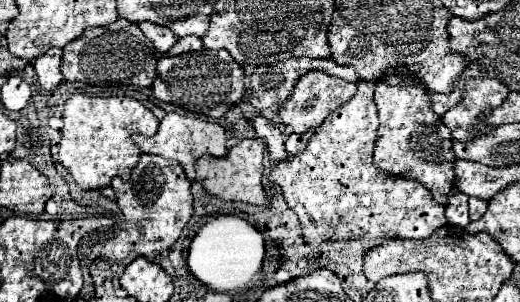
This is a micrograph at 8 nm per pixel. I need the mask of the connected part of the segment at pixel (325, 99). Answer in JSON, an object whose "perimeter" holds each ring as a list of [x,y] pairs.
{"perimeter":[[[315,69],[299,77],[299,81],[295,83],[295,89],[291,91],[291,97],[279,105],[279,119],[283,125],[291,125],[293,133],[301,135],[309,129],[319,127],[327,119],[329,113],[333,113],[339,105],[345,105],[355,95],[355,89],[357,89],[357,83],[349,83],[349,81],[331,77],[329,73]]]}

